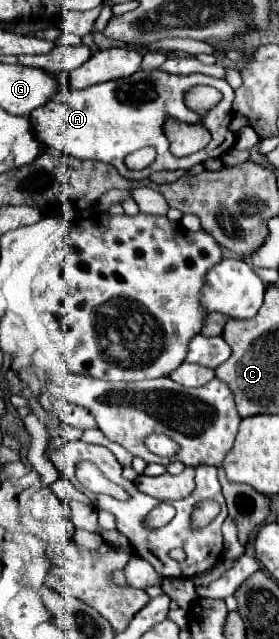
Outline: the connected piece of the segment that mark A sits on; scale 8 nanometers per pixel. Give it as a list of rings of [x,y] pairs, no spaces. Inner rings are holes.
[[[138,70],[132,76],[114,82],[102,82],[82,90],[72,90],[72,88],[60,90],[42,108],[36,108],[30,114],[30,120],[32,120],[32,130],[36,130],[34,134],[38,136],[36,140],[40,142],[42,148],[52,148],[70,154],[78,160],[108,162],[120,172],[120,176],[128,180],[142,180],[158,170],[180,170],[180,168],[188,170],[194,164],[206,162],[208,158],[216,158],[228,152],[234,144],[234,134],[228,130],[228,124],[232,120],[232,96],[234,90],[222,78],[214,78],[206,74],[168,74],[160,70]],[[200,84],[214,86],[224,94],[224,98],[216,104],[216,108],[208,110],[208,114],[202,118],[184,102],[186,92],[192,86],[200,86]],[[166,116],[172,116],[188,124],[200,122],[212,134],[212,142],[206,148],[198,150],[196,154],[184,158],[174,156],[168,150],[168,142],[164,142],[164,134],[162,134],[162,122]],[[144,146],[156,148],[156,160],[144,170],[138,172],[128,170],[124,166],[124,156]]]

